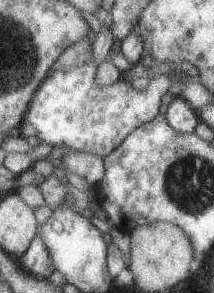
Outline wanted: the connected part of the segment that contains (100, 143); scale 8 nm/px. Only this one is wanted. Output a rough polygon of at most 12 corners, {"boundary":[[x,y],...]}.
{"boundary":[[95,63],[50,71],[23,113],[64,153],[103,158],[158,114],[164,70],[137,91]]}

